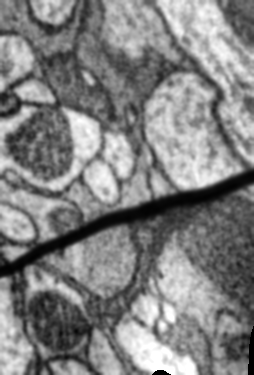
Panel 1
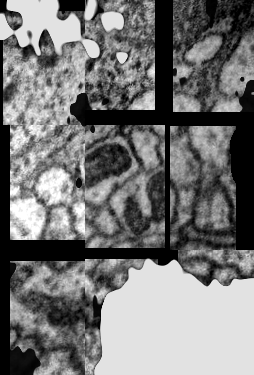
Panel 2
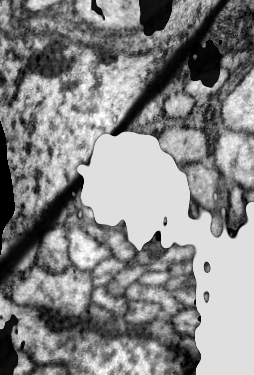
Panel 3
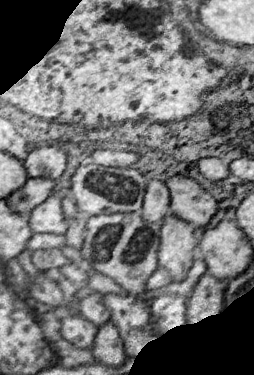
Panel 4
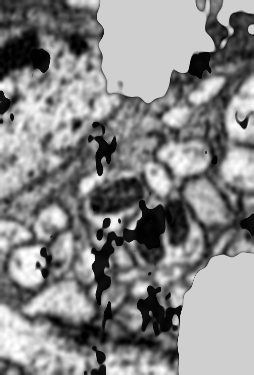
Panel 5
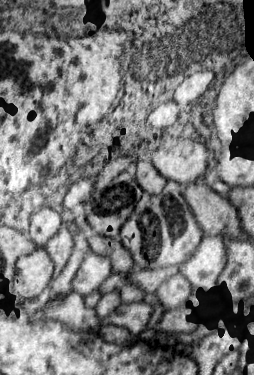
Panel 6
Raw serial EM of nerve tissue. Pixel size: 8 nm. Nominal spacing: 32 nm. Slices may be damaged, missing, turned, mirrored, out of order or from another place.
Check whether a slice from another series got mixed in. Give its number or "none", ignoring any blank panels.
1

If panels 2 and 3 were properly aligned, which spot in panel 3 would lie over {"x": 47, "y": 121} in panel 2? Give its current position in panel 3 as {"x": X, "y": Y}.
{"x": 74, "y": 149}

